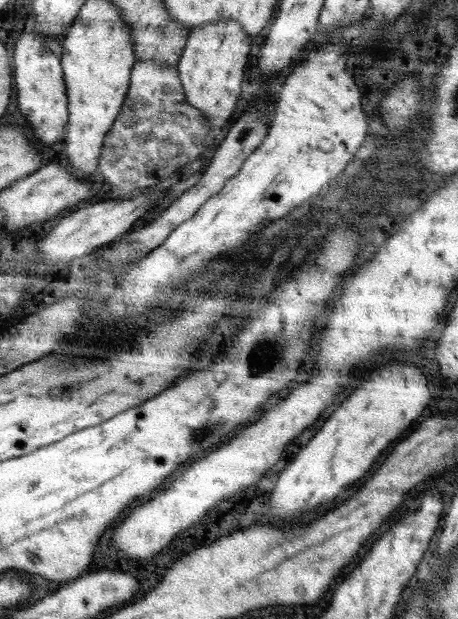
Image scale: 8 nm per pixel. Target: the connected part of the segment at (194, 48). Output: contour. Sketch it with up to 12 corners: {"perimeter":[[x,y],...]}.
{"perimeter":[[226,19],[189,31],[177,63],[212,136],[236,109],[252,39]]}

